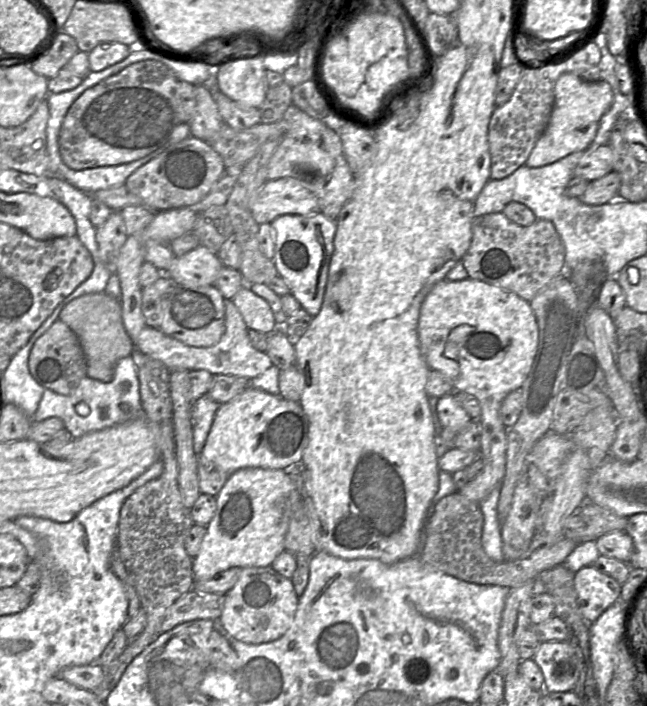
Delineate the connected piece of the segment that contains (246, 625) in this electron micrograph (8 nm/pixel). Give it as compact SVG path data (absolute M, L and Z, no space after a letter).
M271 566L242 568L234 586L225 594L222 613L218 619L224 629L235 639L247 644L262 644L279 639L294 621L299 597L291 579L276 572Z

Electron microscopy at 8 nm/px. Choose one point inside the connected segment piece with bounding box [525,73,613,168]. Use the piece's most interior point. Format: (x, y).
(579, 104)

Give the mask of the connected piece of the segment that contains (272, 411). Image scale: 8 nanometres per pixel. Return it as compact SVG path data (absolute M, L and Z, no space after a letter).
M249 385L230 401L220 404L198 455L198 465L228 475L247 467L290 470L301 465L308 430L308 417L299 402Z

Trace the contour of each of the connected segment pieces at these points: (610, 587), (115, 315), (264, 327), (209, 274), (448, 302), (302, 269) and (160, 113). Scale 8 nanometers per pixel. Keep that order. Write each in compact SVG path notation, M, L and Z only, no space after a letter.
M588 565L575 573L574 587L581 614L593 623L607 608L619 601L622 585Z
M105 292L90 293L70 301L59 317L79 338L87 364L87 377L110 382L116 363L134 351L134 343L125 331L119 298Z
M248 284L235 294L232 302L249 329L263 333L276 331L276 322L269 304L262 297L253 293Z
M200 245L176 257L167 273L174 284L188 287L210 286L215 284L223 266L217 254Z
M470 277L460 281L450 281L448 279L443 279L437 282L430 292L425 297L418 319L418 339L421 352L423 357L431 370L438 370L445 374L451 381L454 391L464 392L467 394L471 394L477 398L481 406L481 416L480 416L480 424L481 424L481 457L484 462L484 467L481 473L473 480L467 482L467 484L461 489L457 490L459 494L466 497L467 499L474 502L481 502L485 497L489 495L489 493L496 487L502 486L502 482L506 473L506 450L507 450L507 427L502 423L500 416L500 408L502 401L504 398L511 392L516 389L519 389L525 379L527 378L535 355L537 353L538 342L539 342L539 330L538 324L536 321L536 317L534 312L530 306L530 302L519 297L516 293L505 290L495 285L488 284L484 281L475 280Z
M318 212L311 215L282 215L272 223L275 241L274 264L290 288L291 294L312 317L321 310L330 261L334 252L337 222Z
M157 60L133 63L85 90L68 109L59 133L59 152L64 164L73 170L113 166L141 159L168 142L182 122L177 111L174 72Z

